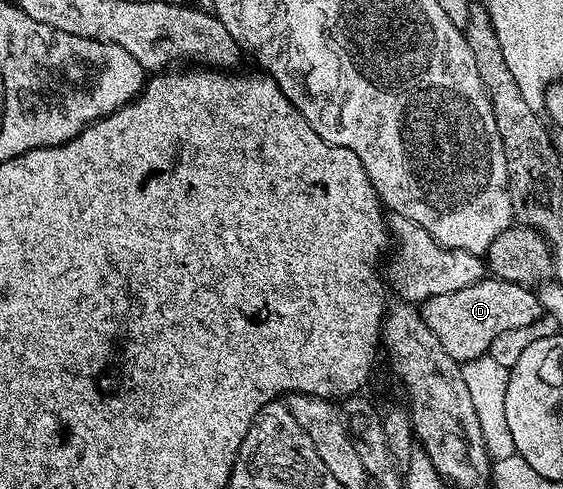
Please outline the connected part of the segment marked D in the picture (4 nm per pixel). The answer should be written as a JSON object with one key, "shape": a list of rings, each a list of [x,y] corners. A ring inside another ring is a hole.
{"shape":[[[492,276],[454,294],[428,298],[420,303],[419,309],[427,328],[431,328],[439,344],[443,344],[443,352],[462,364],[486,357],[495,336],[503,336],[503,332],[511,332],[511,328],[535,324],[535,320],[543,316],[541,302],[530,287]]]}

